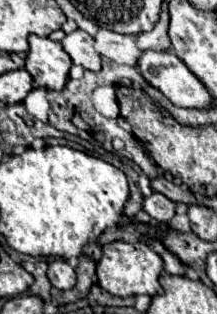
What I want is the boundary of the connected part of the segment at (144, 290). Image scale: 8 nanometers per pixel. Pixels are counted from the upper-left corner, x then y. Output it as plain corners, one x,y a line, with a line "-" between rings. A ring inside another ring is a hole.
113,241
103,247
103,257
97,263
97,279
99,285
115,295
115,297
129,297
129,295
159,295
163,293
159,285
159,275
163,271
163,259
145,243
127,243
127,241

